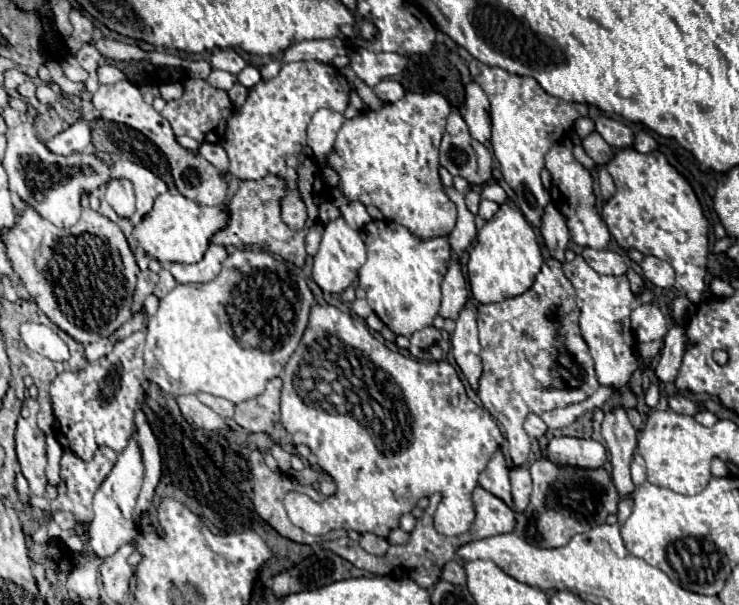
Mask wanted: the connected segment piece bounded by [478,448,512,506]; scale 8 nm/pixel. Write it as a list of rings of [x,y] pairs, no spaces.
[[[502,448],[494,452],[490,462],[486,464],[486,470],[480,472],[480,486],[488,490],[490,494],[502,498],[508,506],[512,506],[512,496],[510,496],[510,482],[508,482],[508,464],[502,454]]]

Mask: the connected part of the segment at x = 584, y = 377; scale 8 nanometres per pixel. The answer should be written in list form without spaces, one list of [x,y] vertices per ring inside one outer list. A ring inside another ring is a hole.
[[[548,258],[538,272],[530,290],[520,296],[496,302],[496,304],[482,304],[478,306],[478,330],[480,330],[480,358],[482,358],[482,378],[478,382],[478,398],[482,400],[484,408],[504,426],[506,440],[510,444],[510,456],[514,466],[522,466],[530,454],[530,440],[524,430],[524,420],[528,414],[542,414],[546,410],[554,410],[576,404],[592,396],[600,384],[594,374],[594,362],[588,352],[588,346],[578,328],[578,306],[576,306],[576,292],[570,280],[562,272],[562,264],[554,258]]]

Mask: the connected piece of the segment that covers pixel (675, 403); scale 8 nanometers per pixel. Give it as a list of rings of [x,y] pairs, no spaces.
[[[680,394],[672,396],[668,400],[668,408],[674,410],[676,414],[688,414],[688,416],[694,416],[698,410],[704,410],[698,402],[694,402],[694,400],[686,398],[686,396],[680,396]]]

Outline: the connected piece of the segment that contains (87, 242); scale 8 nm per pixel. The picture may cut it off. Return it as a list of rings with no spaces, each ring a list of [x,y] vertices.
[[[82,202],[82,216],[70,228],[56,228],[26,204],[16,224],[4,230],[2,238],[8,260],[32,300],[76,342],[86,346],[110,336],[130,318],[138,268],[134,254],[118,224],[94,212],[88,202]]]

